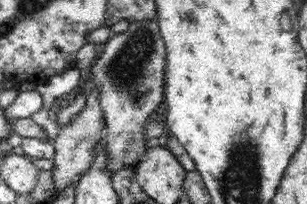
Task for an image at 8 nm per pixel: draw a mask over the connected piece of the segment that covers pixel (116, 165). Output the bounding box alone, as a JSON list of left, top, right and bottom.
[92,19,167,178]

